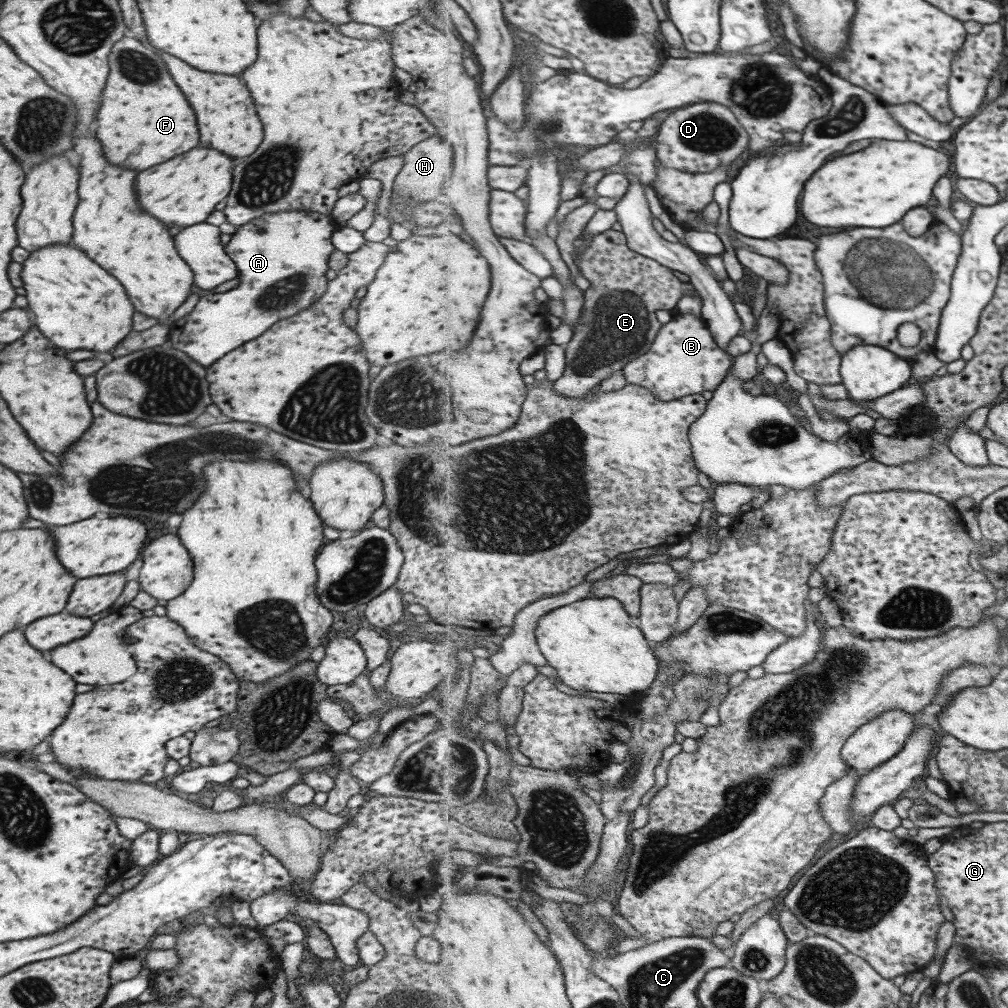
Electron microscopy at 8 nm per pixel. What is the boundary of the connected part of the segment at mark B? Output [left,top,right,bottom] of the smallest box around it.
[623,313,734,401]

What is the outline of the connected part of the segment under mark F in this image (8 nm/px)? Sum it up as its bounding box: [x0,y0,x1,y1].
[95,36,199,170]

